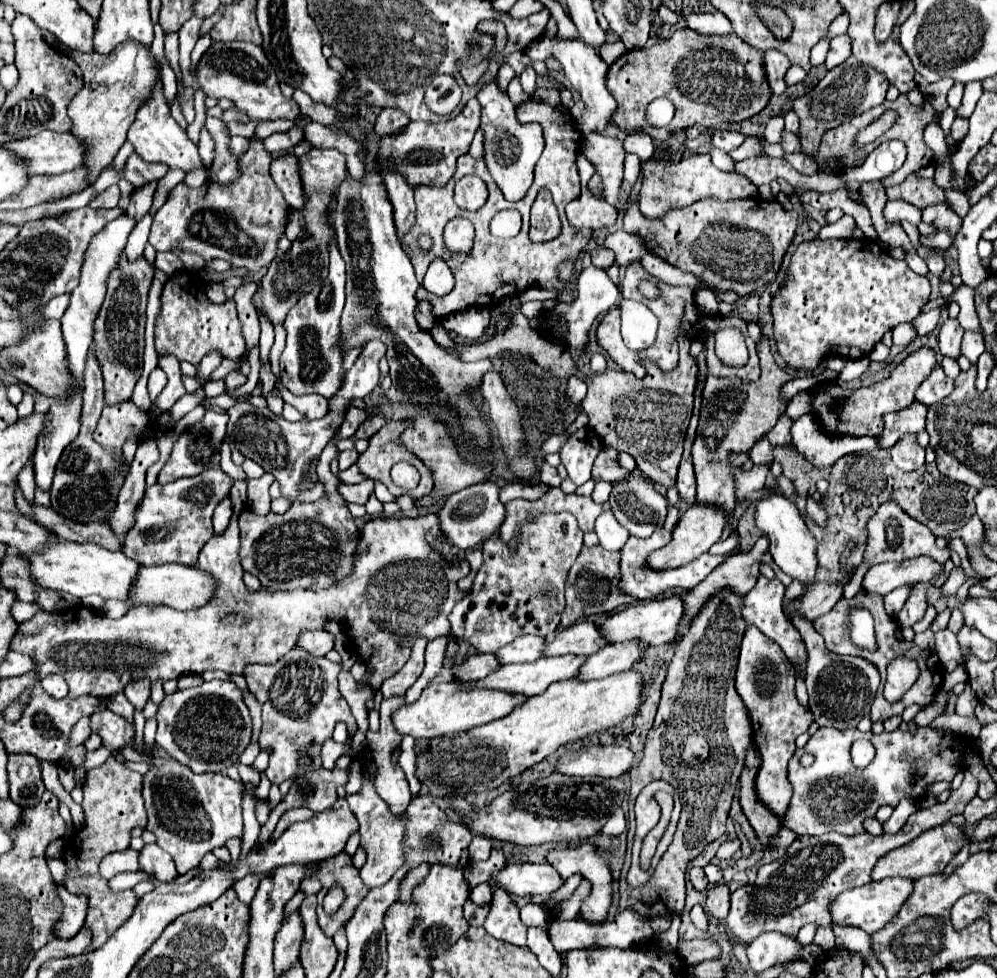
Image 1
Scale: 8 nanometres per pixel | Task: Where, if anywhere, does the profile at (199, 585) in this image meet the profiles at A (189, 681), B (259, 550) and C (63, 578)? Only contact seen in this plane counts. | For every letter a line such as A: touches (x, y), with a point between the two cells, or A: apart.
A: apart
B: apart
C: touches (134, 583)

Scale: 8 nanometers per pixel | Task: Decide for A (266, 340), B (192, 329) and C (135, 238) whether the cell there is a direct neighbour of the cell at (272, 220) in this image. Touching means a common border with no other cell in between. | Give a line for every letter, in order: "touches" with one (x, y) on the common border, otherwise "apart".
A: touches (259, 327)
B: touches (240, 327)
C: touches (149, 230)

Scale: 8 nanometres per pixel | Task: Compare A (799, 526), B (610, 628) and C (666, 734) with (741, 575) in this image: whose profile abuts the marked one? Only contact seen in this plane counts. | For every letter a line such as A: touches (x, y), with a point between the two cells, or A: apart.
A: touches (775, 561)
B: touches (684, 607)
C: touches (712, 594)

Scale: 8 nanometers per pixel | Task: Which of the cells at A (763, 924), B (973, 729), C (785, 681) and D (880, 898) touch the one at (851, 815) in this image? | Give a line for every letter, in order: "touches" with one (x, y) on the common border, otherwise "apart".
A: touches (831, 831)
B: touches (950, 731)
C: touches (791, 796)
D: apart

